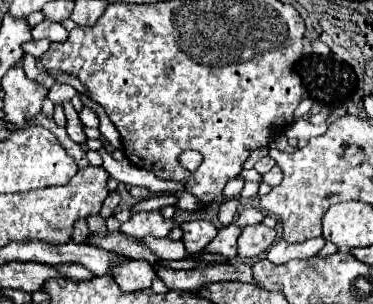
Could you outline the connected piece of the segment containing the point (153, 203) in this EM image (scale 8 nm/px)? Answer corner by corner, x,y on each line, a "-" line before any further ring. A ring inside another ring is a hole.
153,196
149,200
143,200
143,202
137,202
133,208
131,208
131,214
137,214
141,210
159,210
161,206
176,206
177,198
174,196
167,196
167,198
161,198
161,196

